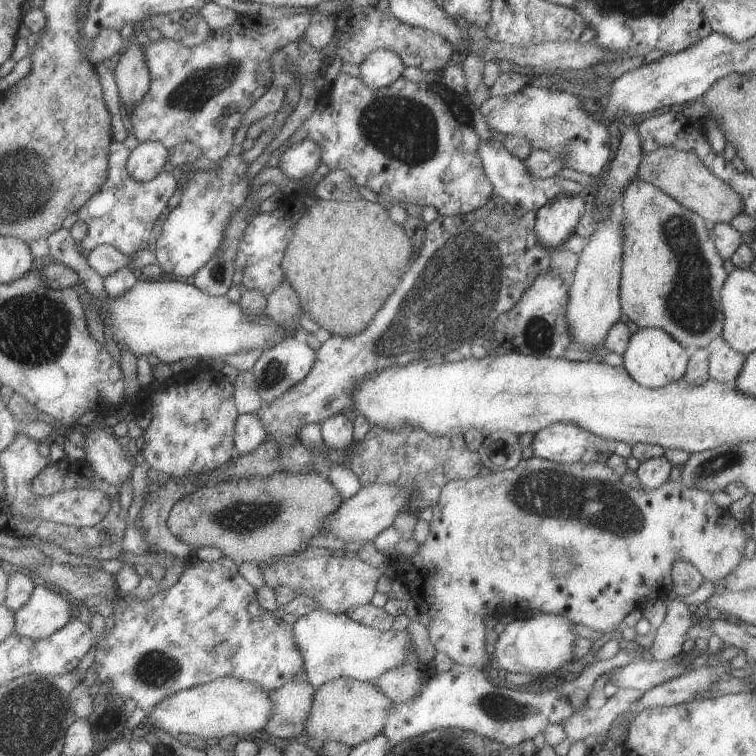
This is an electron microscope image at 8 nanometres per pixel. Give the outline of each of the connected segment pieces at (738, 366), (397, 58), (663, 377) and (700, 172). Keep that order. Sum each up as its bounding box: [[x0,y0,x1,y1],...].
[[708,343,746,384],[360,48,408,89],[622,328,691,389],[637,146,744,224]]

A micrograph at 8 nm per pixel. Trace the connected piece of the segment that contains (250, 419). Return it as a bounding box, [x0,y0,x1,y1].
[235,413,271,455]

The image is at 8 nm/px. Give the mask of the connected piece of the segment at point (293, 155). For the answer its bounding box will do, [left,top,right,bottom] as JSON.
[278,138,324,183]

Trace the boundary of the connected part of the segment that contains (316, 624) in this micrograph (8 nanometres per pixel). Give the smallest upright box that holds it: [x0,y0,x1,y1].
[294,608,417,689]

